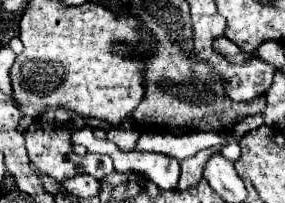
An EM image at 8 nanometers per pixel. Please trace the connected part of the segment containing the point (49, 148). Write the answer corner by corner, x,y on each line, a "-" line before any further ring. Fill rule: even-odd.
54,108
54,110
46,110
42,116
38,116
32,126
26,130
26,148
28,148
28,156
30,162
42,172
42,174
48,174
52,176
54,180
58,182
64,182
76,174
90,174
98,180
106,178
112,170
114,170
114,164
112,164
112,158
106,156
106,154
94,154
94,152
88,152
86,156
80,156
72,150
74,146
74,132
78,132
80,128
86,128
88,126
88,120
74,112
74,110
68,110
68,108

